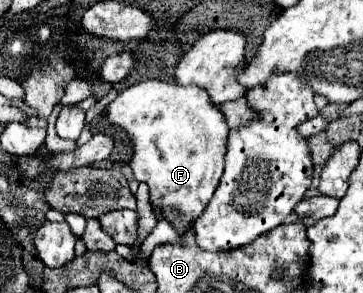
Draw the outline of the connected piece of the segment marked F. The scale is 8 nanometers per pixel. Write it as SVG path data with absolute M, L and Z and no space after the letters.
M146 80L122 90L116 100L106 106L104 118L128 136L132 148L130 168L138 182L146 182L150 186L150 202L168 212L178 212L180 216L168 214L166 220L172 222L176 230L184 232L190 222L204 212L224 172L226 138L230 128L220 106L212 102L210 94L206 90L200 90L198 86L178 86L160 80Z

